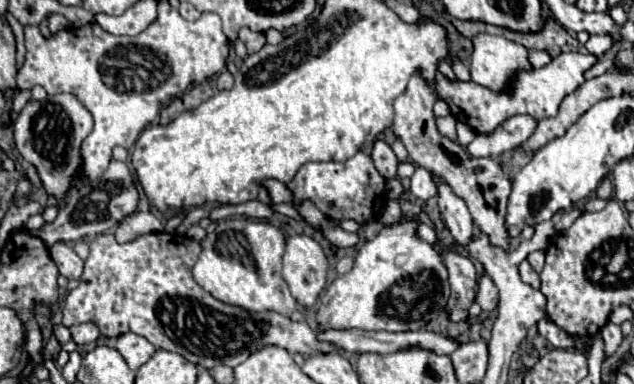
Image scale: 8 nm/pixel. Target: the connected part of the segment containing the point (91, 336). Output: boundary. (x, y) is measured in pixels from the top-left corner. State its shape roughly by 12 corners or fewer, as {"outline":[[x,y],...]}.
{"outline":[[96,323],[70,327],[78,345],[94,343],[102,335]]}

